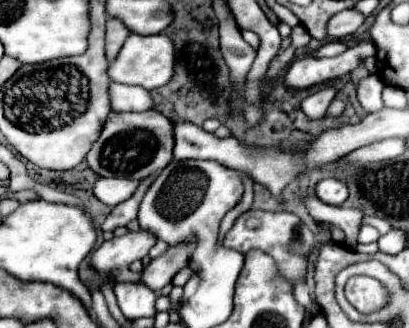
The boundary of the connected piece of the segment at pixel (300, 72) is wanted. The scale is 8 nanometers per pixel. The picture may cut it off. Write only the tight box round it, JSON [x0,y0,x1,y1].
[286,41,376,87]

